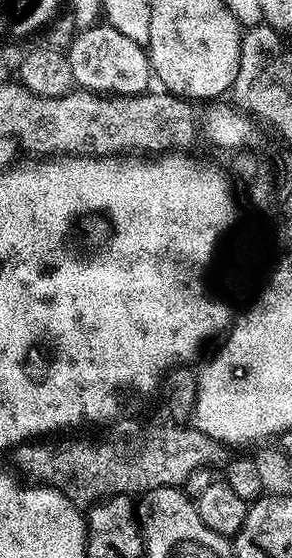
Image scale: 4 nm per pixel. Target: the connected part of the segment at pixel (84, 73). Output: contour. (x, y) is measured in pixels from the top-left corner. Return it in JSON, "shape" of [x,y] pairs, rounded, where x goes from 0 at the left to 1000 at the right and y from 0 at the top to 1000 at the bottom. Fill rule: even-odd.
{"shape":[[[329,43],[264,61],[240,118],[253,149],[322,168],[459,172],[514,159],[517,120],[500,84],[462,72],[435,72],[421,57],[370,43]]]}

